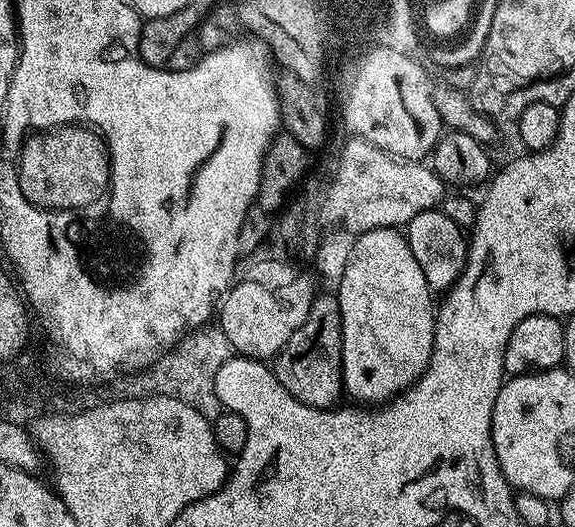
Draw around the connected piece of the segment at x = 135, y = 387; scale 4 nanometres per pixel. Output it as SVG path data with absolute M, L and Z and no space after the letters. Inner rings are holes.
M203 326L187 332L186 336L192 342L182 343L182 348L178 348L164 362L160 362L152 374L140 376L132 382L125 378L119 381L117 395L124 398L130 392L134 392L134 394L166 392L166 397L179 398L182 402L188 402L189 405L200 410L207 420L211 422L215 420L222 411L222 407L219 399L214 394L214 378L216 371L219 370L227 358L228 346L221 327L210 327ZM201 340L208 340L208 342L202 342ZM212 340L217 340L218 344L214 344Z

